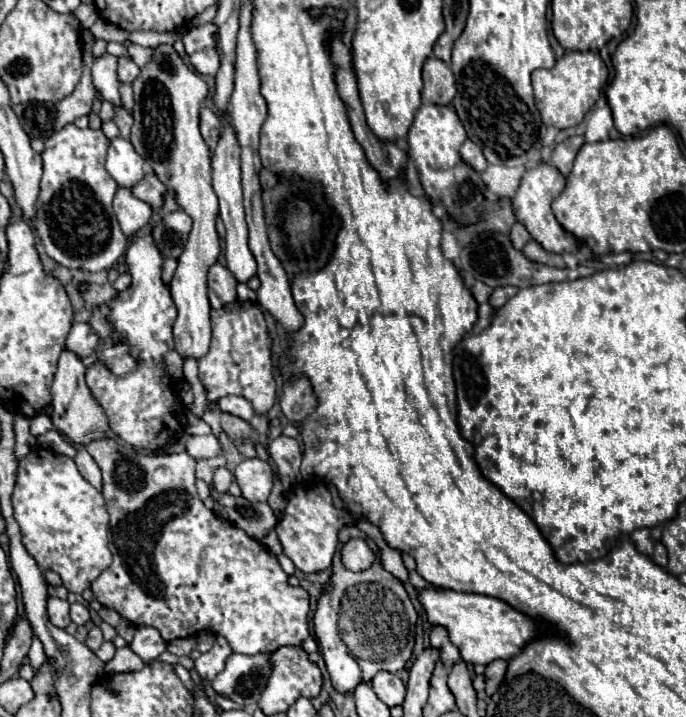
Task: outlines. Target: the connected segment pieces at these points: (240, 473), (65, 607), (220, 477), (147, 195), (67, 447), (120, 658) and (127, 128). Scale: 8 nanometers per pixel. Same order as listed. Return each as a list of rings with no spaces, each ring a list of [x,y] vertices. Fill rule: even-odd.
[[[247,458],[235,468],[235,480],[251,502],[267,502],[273,488],[273,468],[261,458]]]
[[[49,596],[47,598],[47,612],[49,612],[49,620],[57,626],[57,628],[65,628],[71,618],[69,618],[69,602]]]
[[[217,468],[213,472],[213,486],[219,490],[219,492],[227,492],[229,486],[233,482],[233,474],[227,470],[227,468]]]
[[[145,174],[137,184],[133,184],[131,194],[139,200],[143,200],[145,204],[149,204],[153,208],[153,212],[159,212],[163,208],[163,200],[167,194],[167,186],[159,180],[157,174]]]
[[[49,430],[41,436],[37,436],[37,442],[43,444],[43,446],[49,446],[51,450],[55,450],[59,454],[65,454],[65,456],[75,456],[77,454],[77,450],[67,440],[63,440],[63,436],[57,430]]]
[[[125,646],[125,648],[117,650],[115,658],[105,666],[105,672],[107,674],[115,674],[115,672],[135,672],[135,670],[141,670],[143,666],[145,666],[143,660],[129,646]]]
[[[115,108],[115,112],[117,112],[117,116],[115,116],[115,124],[117,124],[117,128],[119,128],[121,136],[127,140],[127,138],[129,138],[129,134],[131,134],[133,118],[131,118],[131,114],[129,114],[127,110],[123,110],[123,108]]]

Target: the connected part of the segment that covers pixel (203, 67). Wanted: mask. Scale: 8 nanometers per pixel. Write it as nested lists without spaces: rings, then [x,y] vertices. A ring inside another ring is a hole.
[[[203,48],[195,54],[191,54],[191,64],[195,66],[195,70],[203,76],[215,76],[219,66],[221,66],[221,54],[219,50],[213,48]]]

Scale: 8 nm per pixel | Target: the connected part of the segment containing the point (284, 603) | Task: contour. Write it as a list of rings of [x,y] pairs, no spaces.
[[[95,440],[85,448],[101,468],[101,494],[111,516],[109,548],[113,562],[91,586],[105,608],[117,610],[133,626],[157,628],[165,642],[201,630],[221,634],[239,654],[271,654],[279,646],[301,644],[309,636],[309,594],[301,586],[289,586],[277,556],[261,542],[203,506],[195,488],[195,458],[187,452],[149,456],[117,446],[113,440]]]

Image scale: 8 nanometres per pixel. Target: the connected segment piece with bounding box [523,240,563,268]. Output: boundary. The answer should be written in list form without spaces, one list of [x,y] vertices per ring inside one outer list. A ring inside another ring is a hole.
[[[531,240],[531,242],[525,244],[523,254],[525,254],[531,262],[545,264],[545,266],[555,266],[555,268],[563,268],[563,258],[561,258],[559,254],[553,254],[553,252],[543,250],[535,240]]]

